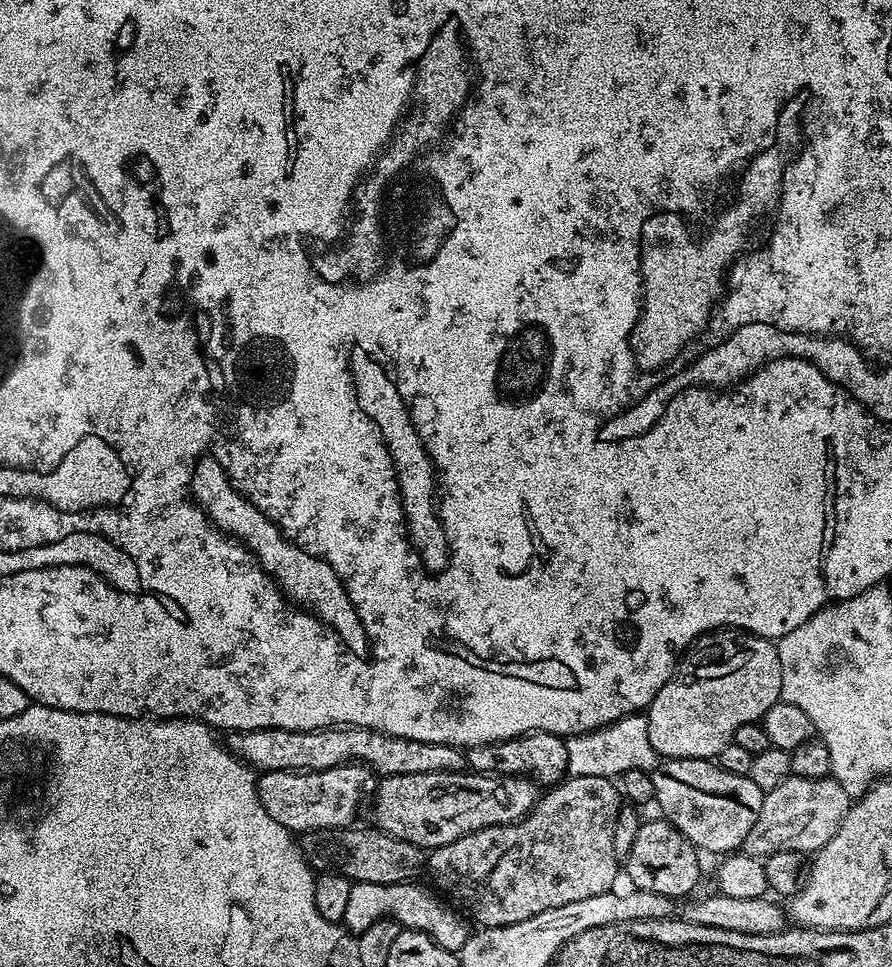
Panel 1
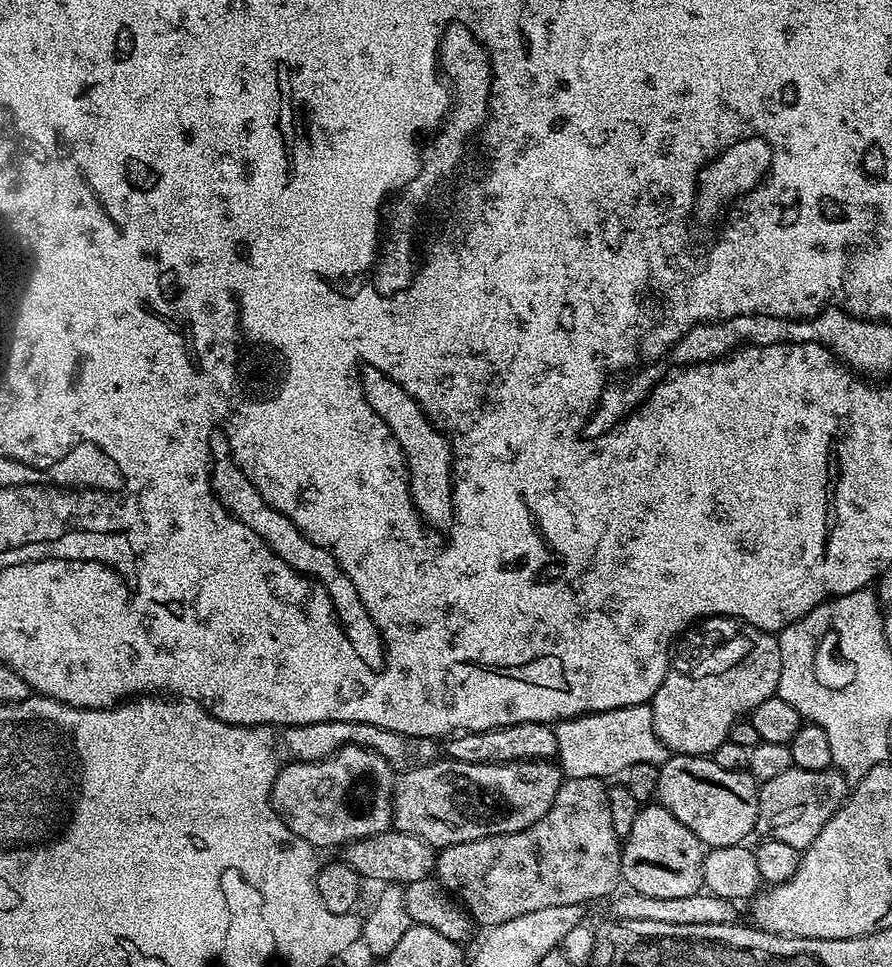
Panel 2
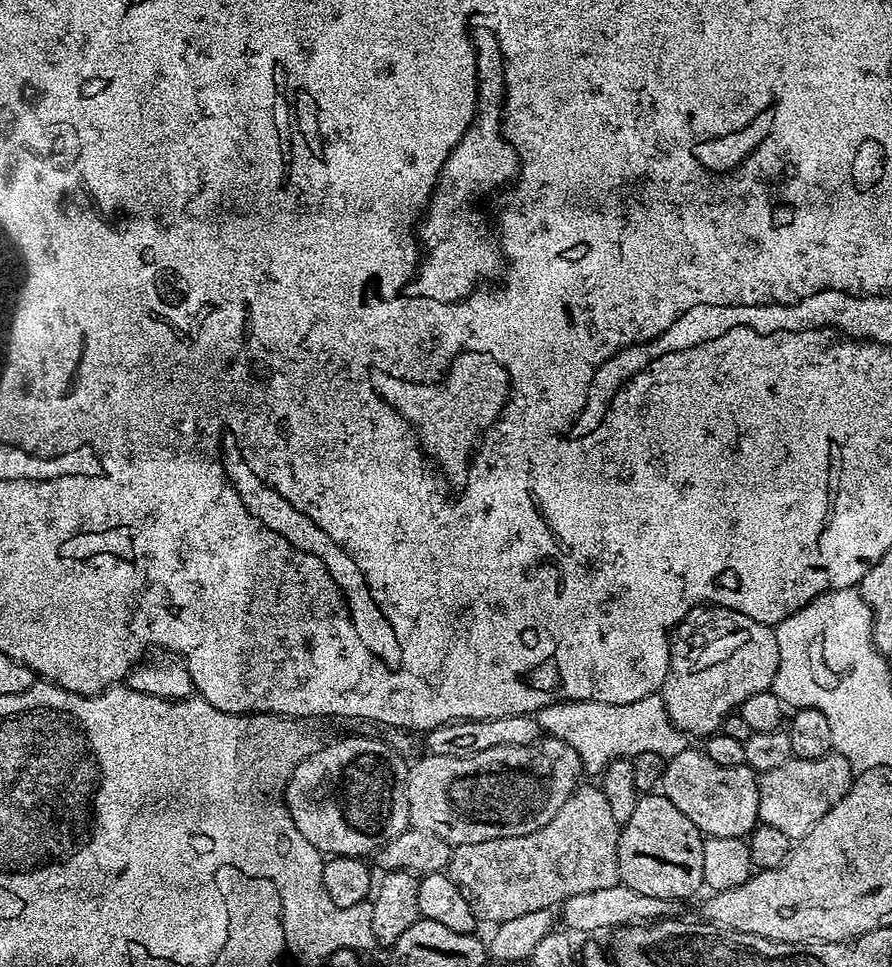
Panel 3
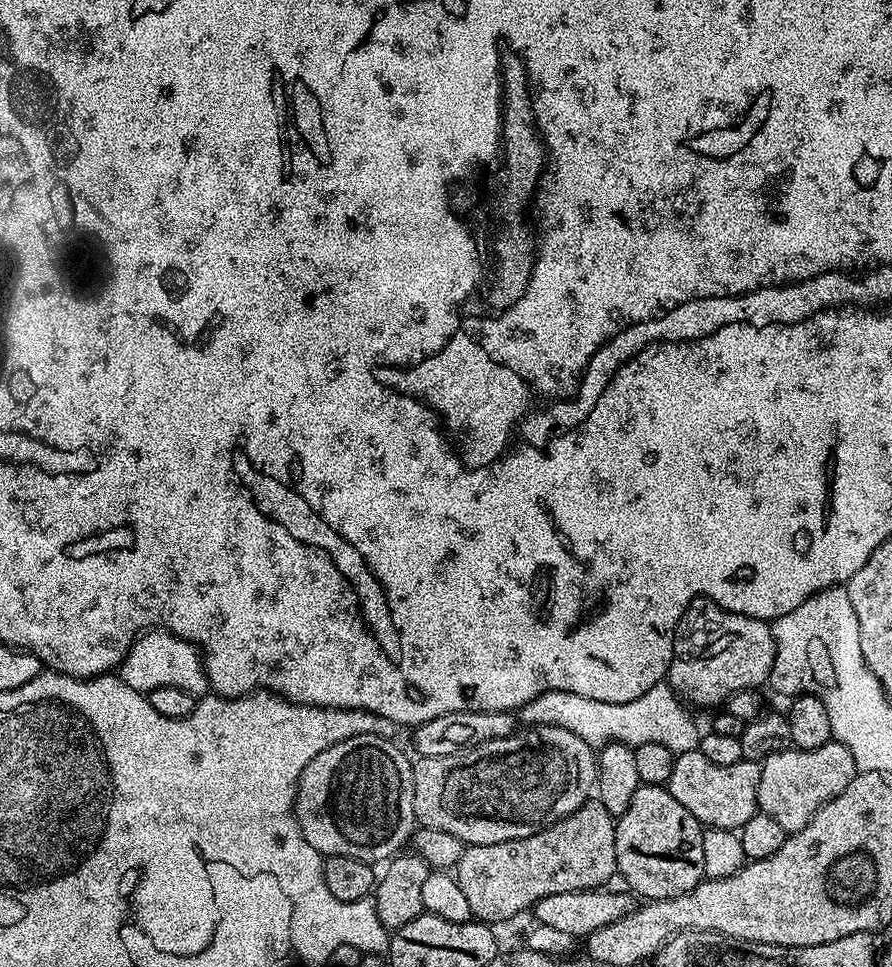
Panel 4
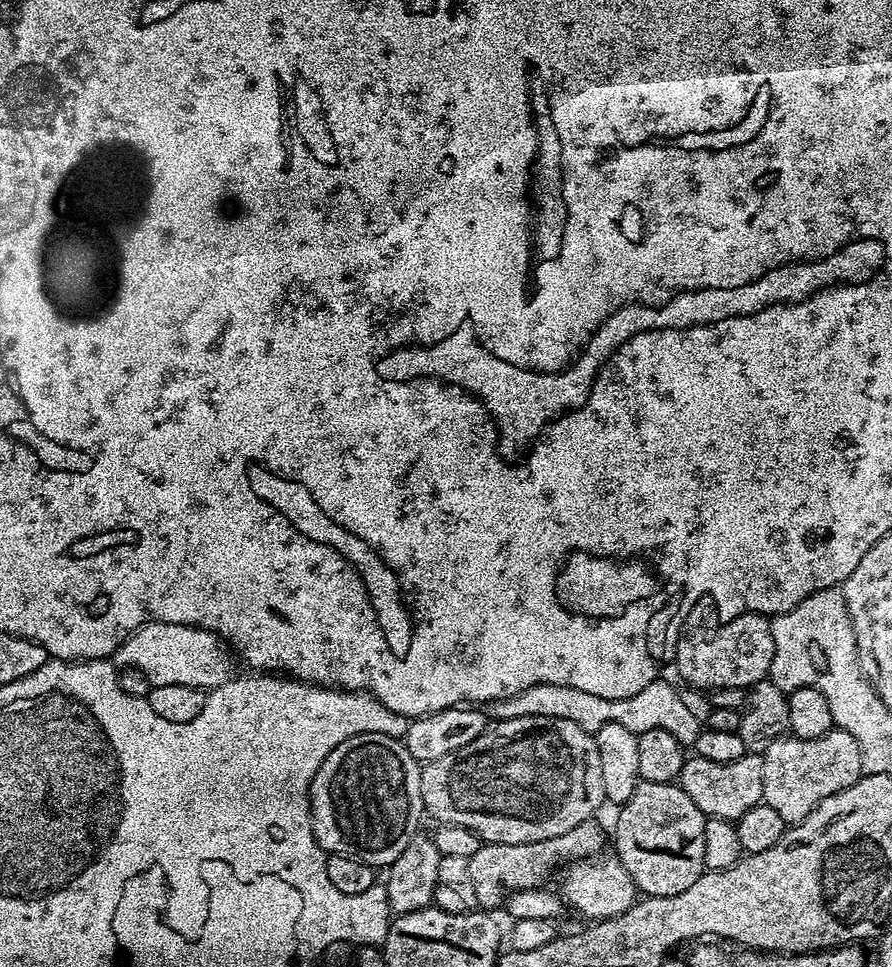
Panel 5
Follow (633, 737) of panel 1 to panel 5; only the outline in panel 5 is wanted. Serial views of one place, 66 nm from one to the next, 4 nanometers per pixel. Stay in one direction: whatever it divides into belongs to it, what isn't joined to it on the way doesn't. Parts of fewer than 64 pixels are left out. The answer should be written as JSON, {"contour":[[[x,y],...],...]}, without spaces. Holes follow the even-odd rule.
{"contour":[[[656,680],[646,686],[646,690],[634,694],[634,698],[621,700],[598,698],[598,694],[586,694],[586,690],[574,690],[574,686],[530,686],[530,690],[522,690],[522,694],[514,694],[505,700],[493,700],[487,705],[486,712],[493,721],[527,716],[566,718],[593,734],[610,722],[618,722],[626,730],[637,734],[646,730],[666,730],[666,734],[674,734],[680,744],[695,745],[702,731],[701,717],[700,720],[696,717],[695,710],[676,693],[675,686],[667,684],[666,680]]]}

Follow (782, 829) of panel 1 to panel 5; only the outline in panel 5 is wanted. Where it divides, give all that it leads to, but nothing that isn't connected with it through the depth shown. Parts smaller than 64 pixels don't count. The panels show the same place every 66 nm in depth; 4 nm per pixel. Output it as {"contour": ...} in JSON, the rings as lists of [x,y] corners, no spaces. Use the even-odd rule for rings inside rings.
{"contour":[[[838,727],[822,734],[822,738],[803,740],[791,734],[781,736],[770,742],[762,755],[763,803],[769,804],[788,826],[804,821],[823,800],[830,798],[830,794],[838,794],[854,786],[864,772],[858,742]]]}

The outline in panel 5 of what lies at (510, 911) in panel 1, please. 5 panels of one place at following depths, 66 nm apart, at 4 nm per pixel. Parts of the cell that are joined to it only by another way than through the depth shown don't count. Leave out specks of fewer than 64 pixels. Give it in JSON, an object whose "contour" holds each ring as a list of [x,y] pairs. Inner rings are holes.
{"contour":[[[595,819],[574,826],[574,830],[566,830],[566,834],[558,834],[558,838],[546,838],[542,842],[526,842],[525,844],[485,844],[481,843],[478,851],[466,862],[468,880],[472,883],[472,892],[481,909],[496,910],[505,903],[506,893],[521,892],[541,887],[544,880],[555,868],[563,869],[580,860],[599,857],[605,851],[604,828],[596,824]]]}

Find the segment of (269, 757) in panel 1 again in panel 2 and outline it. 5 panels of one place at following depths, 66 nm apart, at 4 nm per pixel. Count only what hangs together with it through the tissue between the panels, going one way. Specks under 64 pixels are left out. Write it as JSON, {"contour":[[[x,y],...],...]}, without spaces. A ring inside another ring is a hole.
{"contour":[[[318,722],[306,726],[285,727],[282,732],[282,748],[289,752],[296,762],[318,762],[333,756],[337,748],[345,748],[347,744],[357,744],[366,750],[374,750],[374,754],[382,754],[386,762],[390,762],[393,773],[399,774],[418,770],[420,766],[432,764],[441,759],[442,748],[430,736],[411,736],[398,734],[394,730],[382,730],[382,726],[370,726],[370,722]]]}

